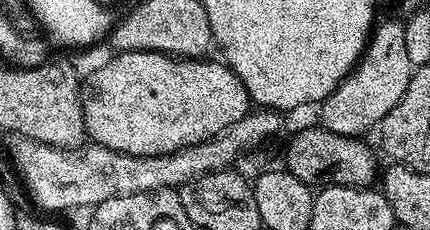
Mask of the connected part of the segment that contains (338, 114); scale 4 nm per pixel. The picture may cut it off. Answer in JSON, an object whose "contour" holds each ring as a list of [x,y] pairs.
{"contour":[[[380,19],[374,25],[367,49],[355,69],[322,101],[320,121],[322,127],[328,128],[333,134],[366,137],[366,132],[370,128],[371,131],[378,129],[385,114],[389,114],[389,110],[401,102],[401,94],[405,94],[405,89],[409,87],[413,66],[405,47],[405,23],[402,19],[396,19]]]}

